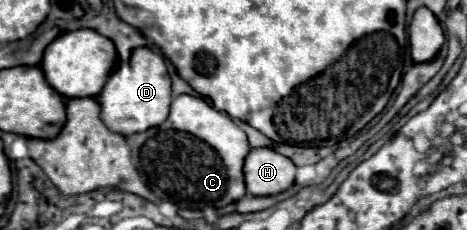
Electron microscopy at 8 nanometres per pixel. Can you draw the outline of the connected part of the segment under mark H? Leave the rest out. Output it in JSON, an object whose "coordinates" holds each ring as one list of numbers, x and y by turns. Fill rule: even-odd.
{"coordinates":[[253,148,245,158,245,184,253,196,281,194,295,182,297,166,273,148]]}

